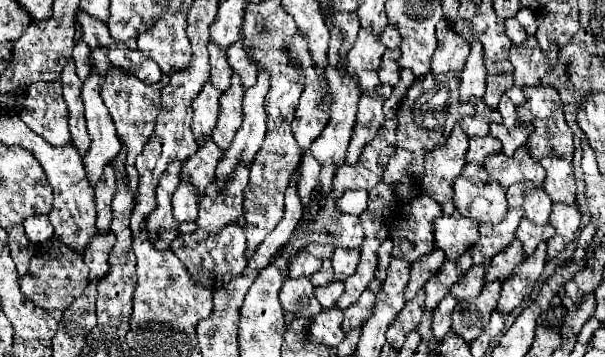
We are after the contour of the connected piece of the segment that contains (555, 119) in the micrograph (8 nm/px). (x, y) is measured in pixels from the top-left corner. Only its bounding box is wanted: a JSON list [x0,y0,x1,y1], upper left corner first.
[518,85,574,161]

